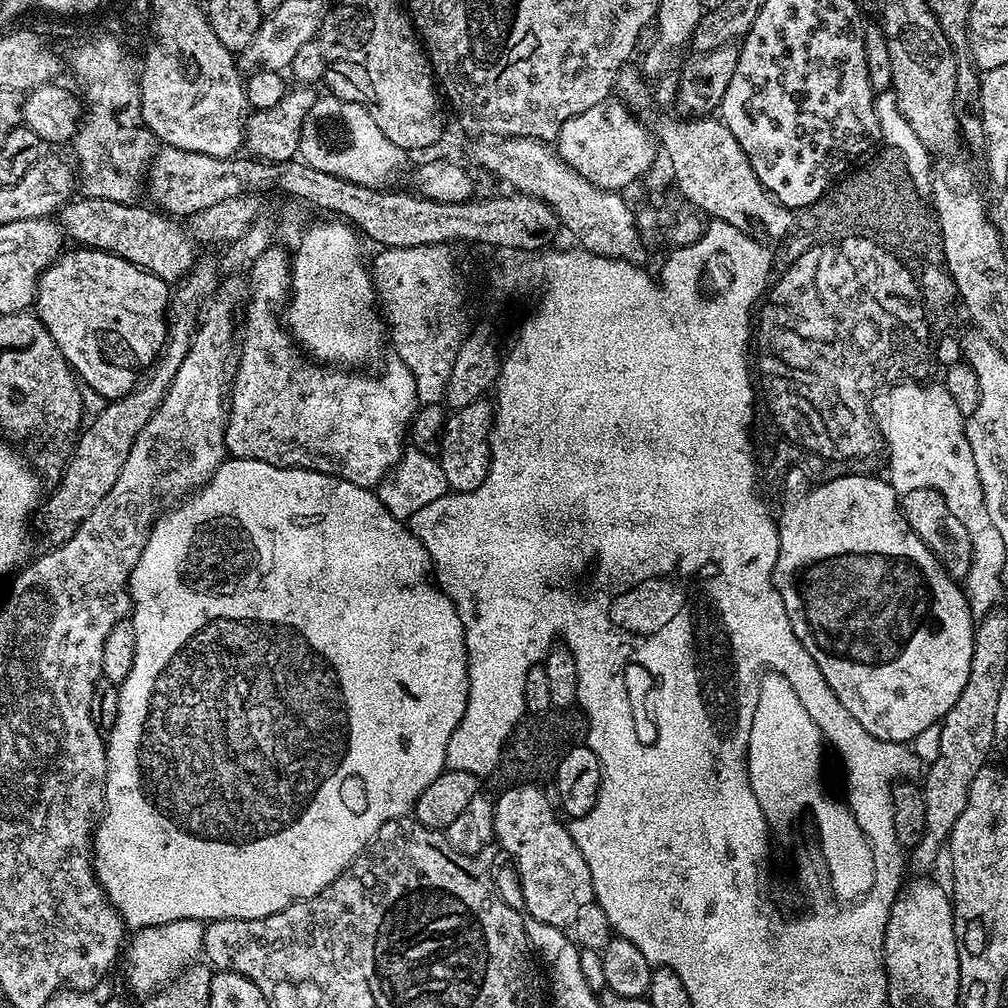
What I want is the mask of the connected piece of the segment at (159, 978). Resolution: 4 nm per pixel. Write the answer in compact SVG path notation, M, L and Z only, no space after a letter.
M179 920L139 929L133 935L136 937L127 941L122 952L124 976L128 979L129 986L140 998L147 998L167 986L203 953L204 930L205 925L199 920Z

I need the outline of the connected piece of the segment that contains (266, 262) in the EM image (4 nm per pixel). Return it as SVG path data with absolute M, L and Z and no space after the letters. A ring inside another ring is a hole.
M280 246L268 248L252 267L248 325L245 328L243 325L238 340L240 365L237 368L235 365L230 380L230 407L224 428L228 456L238 460L270 462L279 468L305 468L354 482L354 486L375 489L405 452L406 437L420 404L414 374L410 374L403 362L395 358L389 359L381 376L351 376L348 373L351 371L321 366L309 359L281 320L282 309L290 296L292 267L290 256Z

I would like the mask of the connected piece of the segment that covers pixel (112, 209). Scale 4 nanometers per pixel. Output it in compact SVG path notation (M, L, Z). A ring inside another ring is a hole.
M85 195L79 199L72 198L58 212L58 223L69 241L77 240L75 243L85 248L99 248L101 252L120 256L169 282L183 280L198 263L197 245L179 219L151 207L139 208L141 205L136 202L123 204Z

